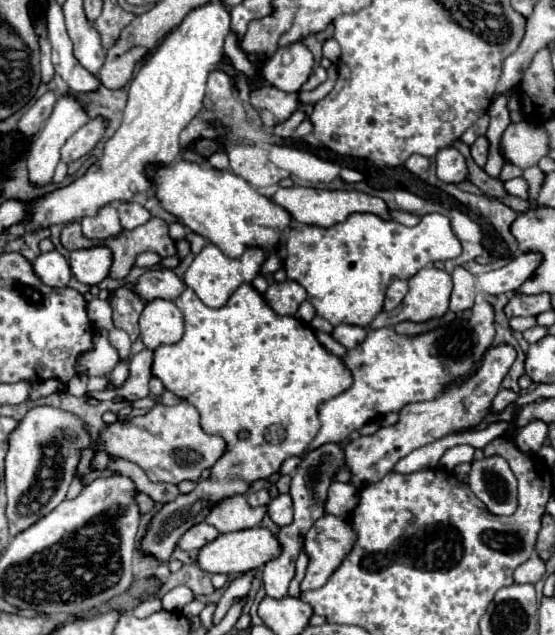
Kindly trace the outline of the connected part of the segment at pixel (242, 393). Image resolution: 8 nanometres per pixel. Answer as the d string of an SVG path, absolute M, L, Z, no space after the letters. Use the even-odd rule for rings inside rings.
M242 284L222 308L208 308L190 288L174 304L184 314L186 332L180 342L154 350L152 374L198 408L202 430L222 436L226 450L212 466L210 478L200 480L190 494L164 504L154 516L142 550L158 560L168 560L182 534L204 522L218 502L246 494L252 482L276 474L286 458L302 456L320 430L318 406L352 386L352 372L342 358L328 352L304 322L272 312L252 284ZM276 424L280 432L276 428L276 438L270 440L268 430ZM242 428L250 432L246 440L238 440Z

